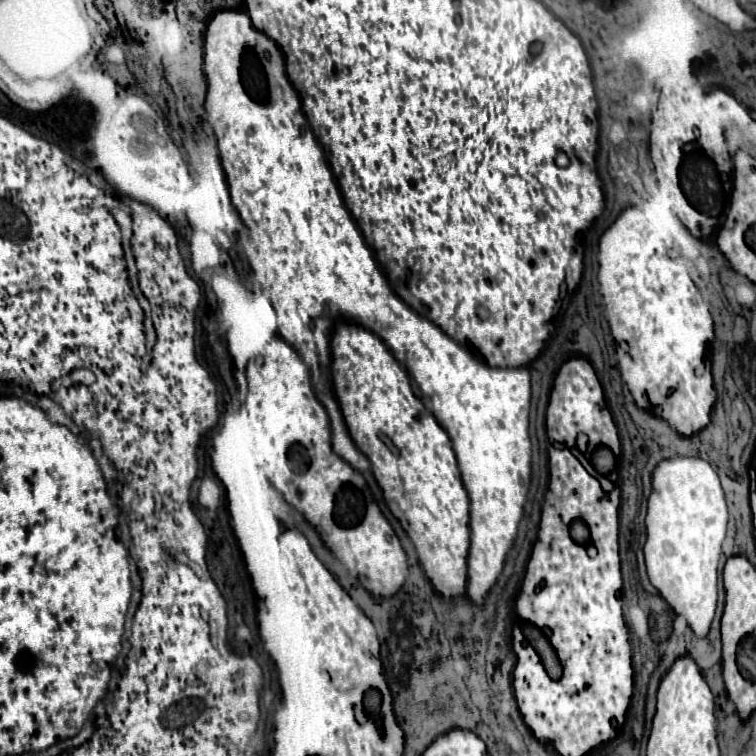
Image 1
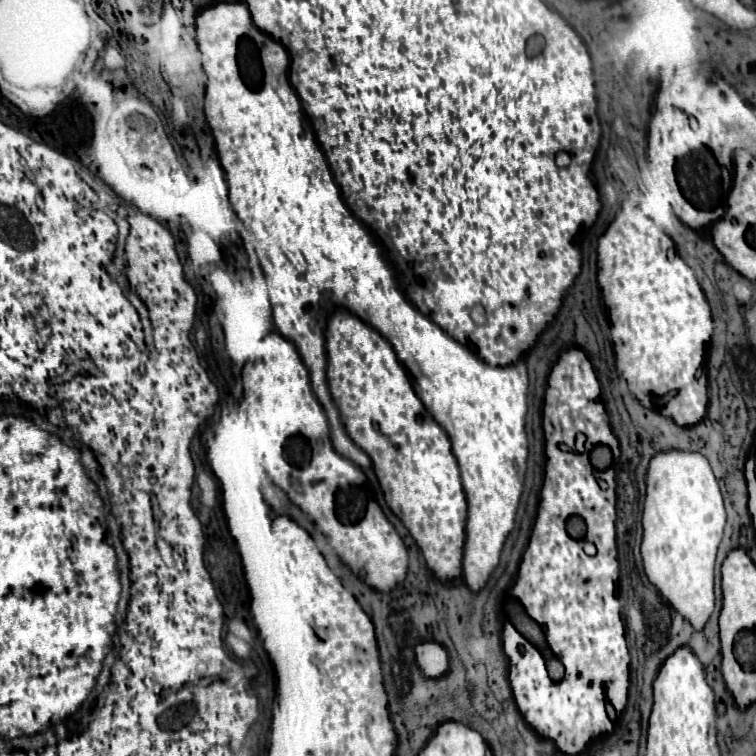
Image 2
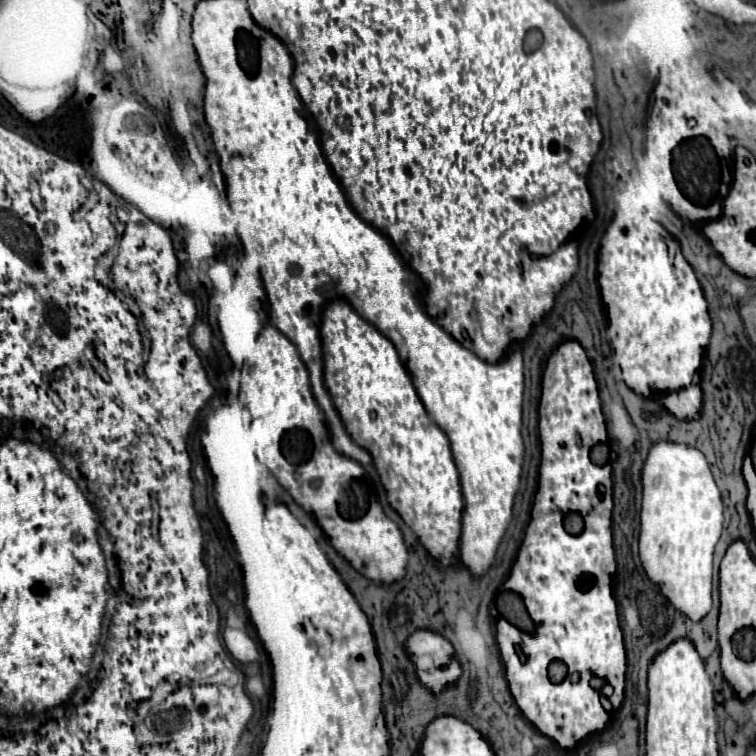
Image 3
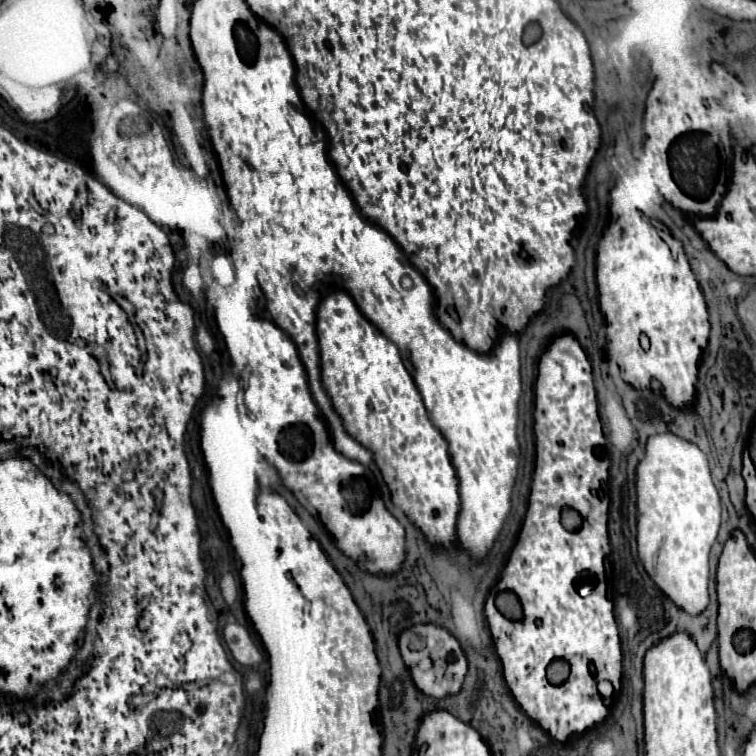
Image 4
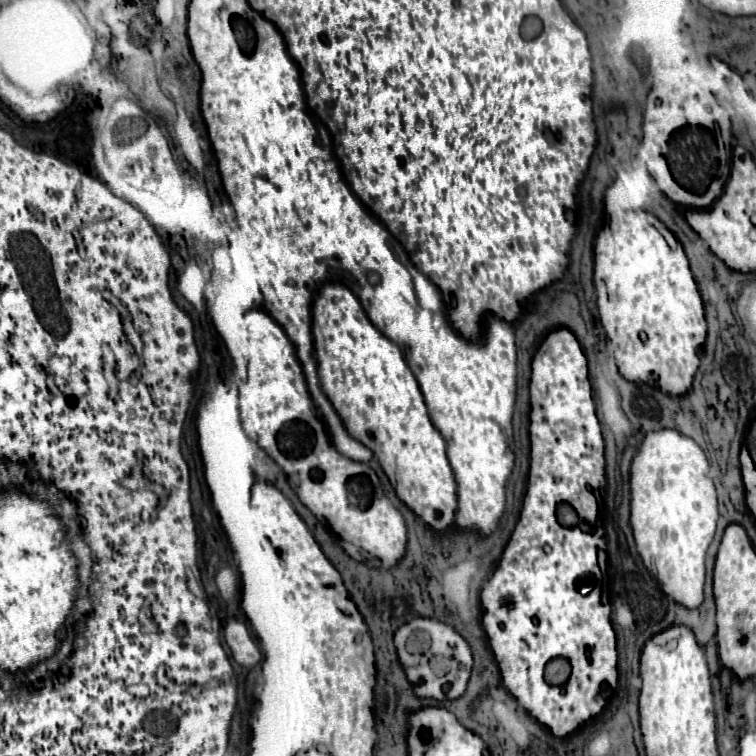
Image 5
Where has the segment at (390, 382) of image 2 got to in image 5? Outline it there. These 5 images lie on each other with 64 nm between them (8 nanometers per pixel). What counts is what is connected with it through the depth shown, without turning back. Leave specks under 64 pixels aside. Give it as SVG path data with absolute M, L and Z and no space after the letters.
M324 284L318 290L312 302L312 336L320 386L342 418L346 430L378 456L380 466L390 478L390 484L396 488L398 498L410 510L414 510L414 514L418 514L428 526L436 530L448 528L454 522L458 502L454 474L446 458L446 442L430 422L422 390L400 348L378 328L374 328L354 292L342 284Z

